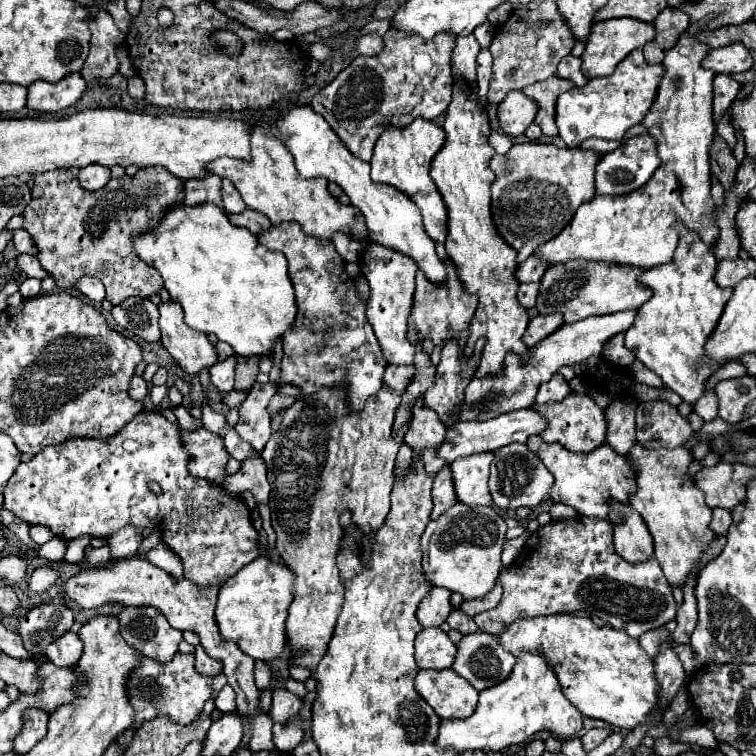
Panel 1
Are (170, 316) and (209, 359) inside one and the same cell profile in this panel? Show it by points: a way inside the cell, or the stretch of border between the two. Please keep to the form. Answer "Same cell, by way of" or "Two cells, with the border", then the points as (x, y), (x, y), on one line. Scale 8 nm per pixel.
Same cell, by way of (176, 335), (203, 349)

